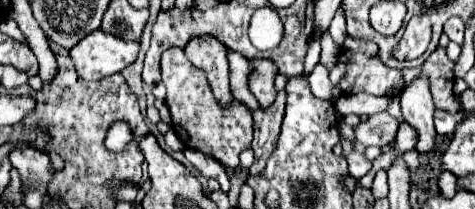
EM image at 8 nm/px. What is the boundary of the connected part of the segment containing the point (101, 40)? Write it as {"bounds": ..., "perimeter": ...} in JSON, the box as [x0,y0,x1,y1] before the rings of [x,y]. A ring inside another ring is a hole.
{"bounds":[69,30,139,80],"perimeter":[[[103,30],[87,34],[69,50],[77,74],[83,80],[103,80],[127,68],[139,52],[139,42],[123,42]]]}

